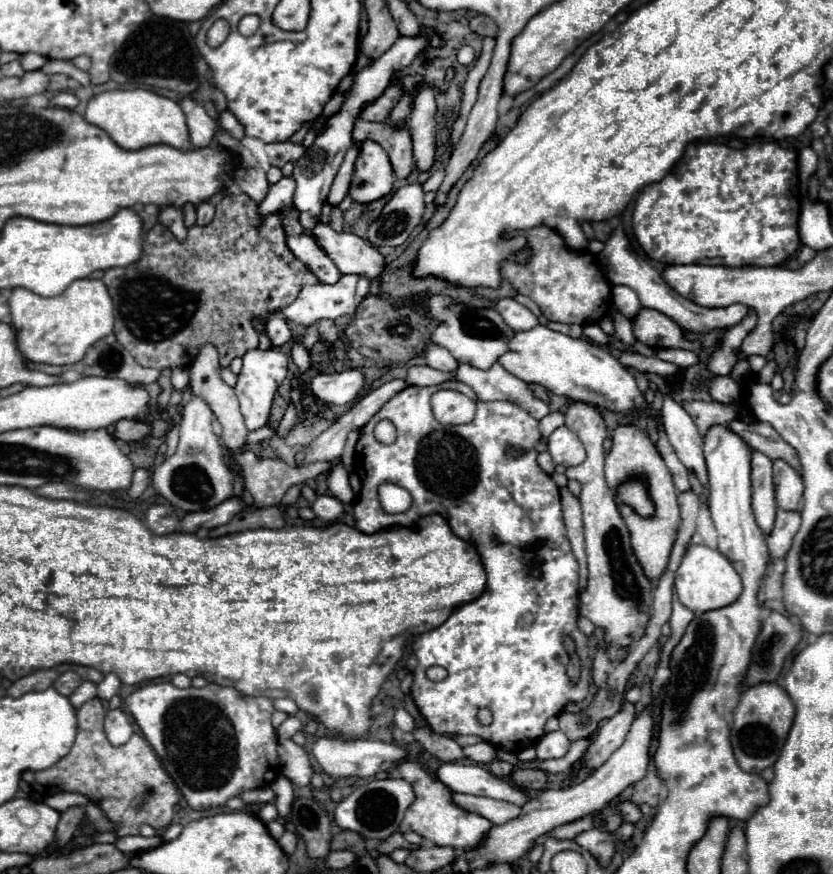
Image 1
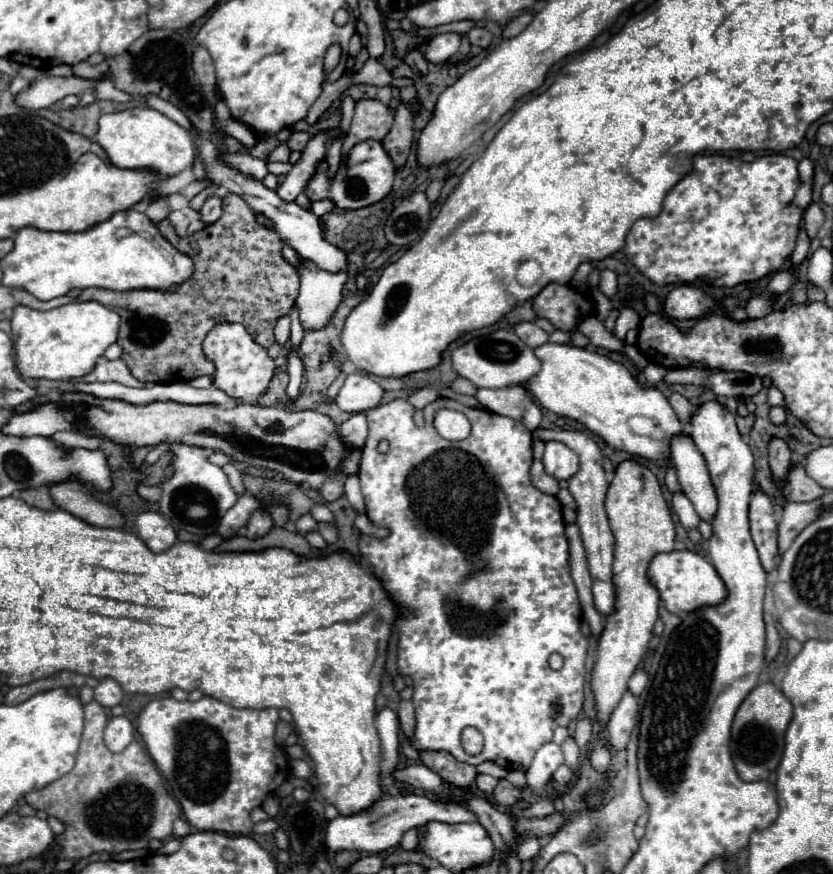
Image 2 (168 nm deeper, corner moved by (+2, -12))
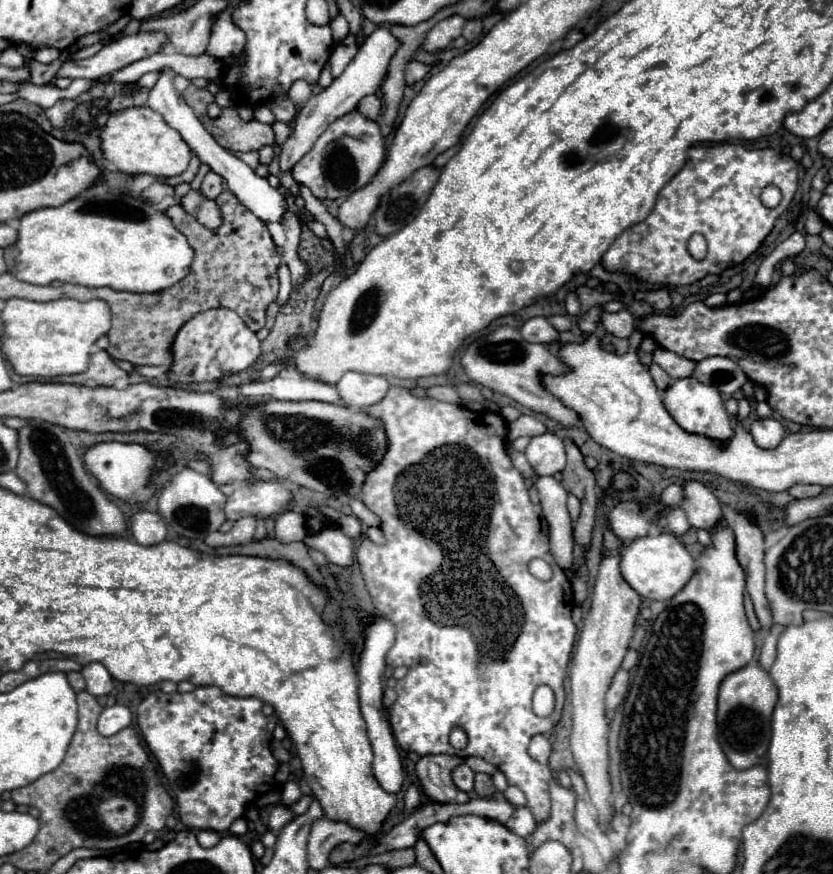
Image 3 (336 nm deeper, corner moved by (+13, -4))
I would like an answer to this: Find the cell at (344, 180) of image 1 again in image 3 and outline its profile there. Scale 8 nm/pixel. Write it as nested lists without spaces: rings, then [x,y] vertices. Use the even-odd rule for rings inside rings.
[[[369,94],[369,96],[361,98],[361,102],[357,104],[357,110],[369,120],[377,120],[377,116],[381,112],[381,100],[375,94]]]

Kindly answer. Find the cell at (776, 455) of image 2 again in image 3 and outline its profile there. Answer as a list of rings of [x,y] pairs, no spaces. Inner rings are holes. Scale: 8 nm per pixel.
[[[763,418],[753,422],[751,436],[759,448],[771,450],[771,448],[777,448],[777,444],[785,438],[785,428],[781,426],[781,422],[773,418]]]

